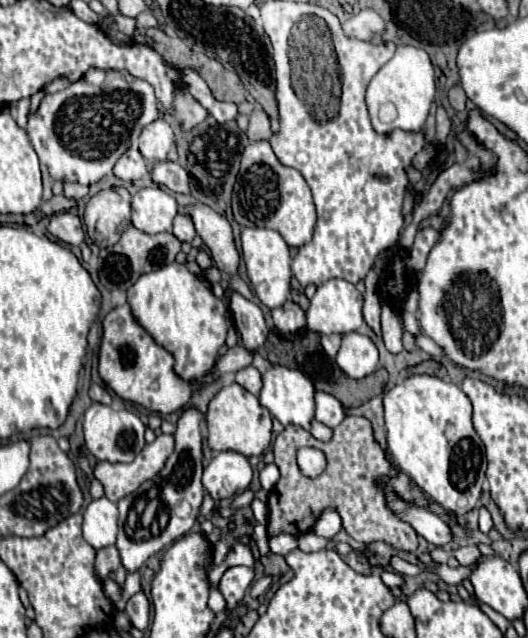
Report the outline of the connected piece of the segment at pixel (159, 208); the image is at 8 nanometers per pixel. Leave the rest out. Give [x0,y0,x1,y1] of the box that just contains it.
[132,188,176,234]

